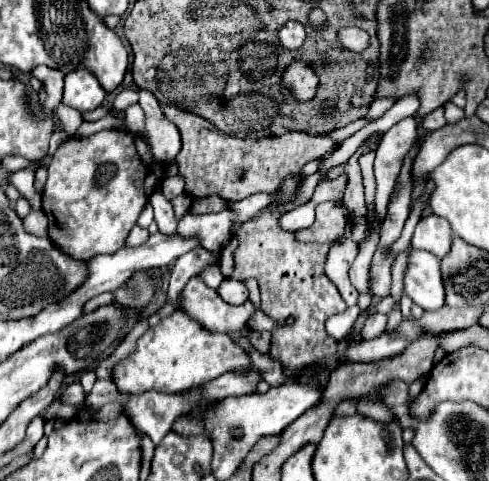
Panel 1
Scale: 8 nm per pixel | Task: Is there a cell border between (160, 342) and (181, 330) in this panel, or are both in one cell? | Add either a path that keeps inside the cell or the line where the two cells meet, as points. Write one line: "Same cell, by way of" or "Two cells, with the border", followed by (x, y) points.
Same cell, by way of (170, 338)

